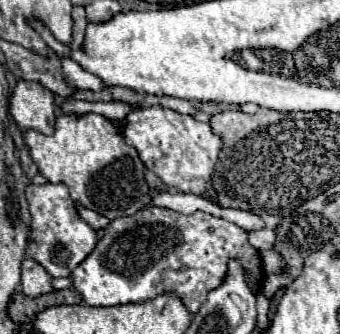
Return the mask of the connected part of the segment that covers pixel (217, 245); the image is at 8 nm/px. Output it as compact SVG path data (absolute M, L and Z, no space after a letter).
M142 208L134 216L116 218L106 226L104 236L98 240L92 254L72 272L72 280L76 290L84 298L84 304L88 306L118 306L130 302L146 302L160 294L172 292L184 302L188 312L194 316L206 300L208 292L224 282L230 260L238 260L244 266L246 282L250 284L252 292L258 294L260 280L264 278L264 268L260 252L248 242L246 230L224 218L216 218L200 210L186 216L168 208Z

